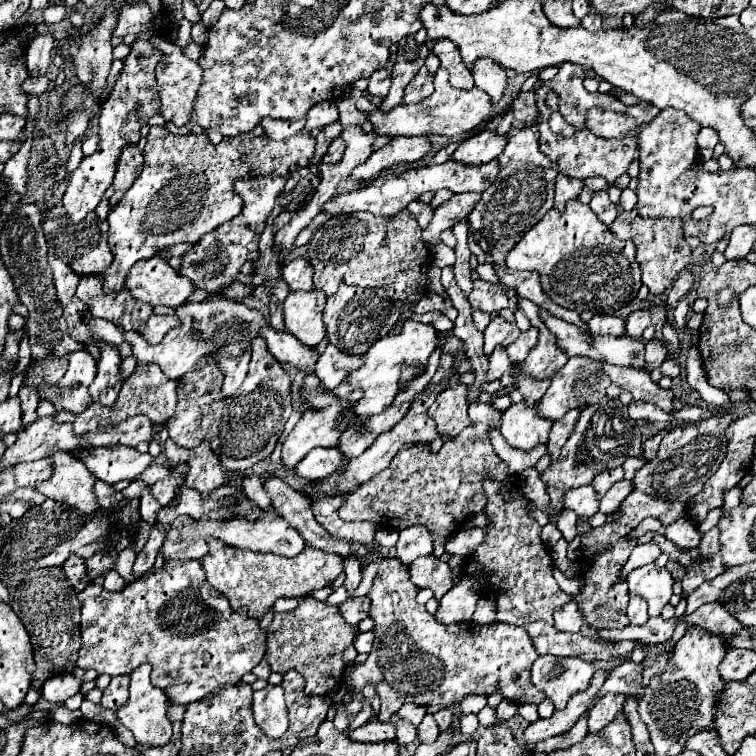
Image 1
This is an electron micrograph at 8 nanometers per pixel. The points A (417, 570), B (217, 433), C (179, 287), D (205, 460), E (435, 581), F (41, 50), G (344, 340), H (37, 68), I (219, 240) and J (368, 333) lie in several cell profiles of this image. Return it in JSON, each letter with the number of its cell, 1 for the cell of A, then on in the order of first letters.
{"A":1,"B":2,"C":3,"D":4,"E":1,"F":5,"G":6,"H":5,"I":7,"J":6}

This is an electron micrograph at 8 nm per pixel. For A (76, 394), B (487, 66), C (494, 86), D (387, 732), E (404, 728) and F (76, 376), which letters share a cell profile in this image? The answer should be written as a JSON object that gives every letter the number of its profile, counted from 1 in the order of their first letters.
{"A":1,"B":2,"C":2,"D":3,"E":4,"F":5}

